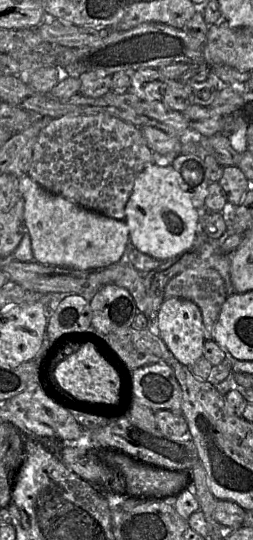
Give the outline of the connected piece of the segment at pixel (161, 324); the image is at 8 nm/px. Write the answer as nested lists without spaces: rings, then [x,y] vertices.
[[[176,297],[164,299],[157,325],[161,339],[180,363],[190,366],[203,357],[203,319],[194,302]]]

